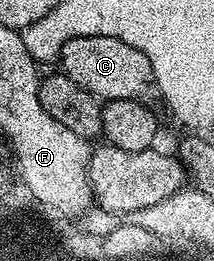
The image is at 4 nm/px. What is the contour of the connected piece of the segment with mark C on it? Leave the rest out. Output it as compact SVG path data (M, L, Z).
M103 35L76 37L64 45L60 56L61 63L61 74L72 77L72 81L76 81L81 87L88 89L88 93L92 93L100 101L135 99L137 103L149 104L150 98L158 95L158 82L155 81L152 73L152 61L148 61L148 57L144 57L144 53L140 53L140 49L136 49L132 45L124 45L124 41L120 41L116 37L104 37Z

